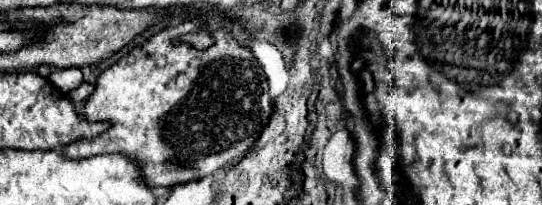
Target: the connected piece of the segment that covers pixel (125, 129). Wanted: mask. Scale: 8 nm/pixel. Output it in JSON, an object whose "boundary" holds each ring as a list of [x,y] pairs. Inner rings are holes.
{"boundary":[[[182,22],[178,24],[176,28],[164,28],[162,32],[154,34],[144,46],[140,48],[134,48],[130,54],[126,54],[120,62],[116,62],[112,68],[104,70],[98,80],[96,80],[96,88],[92,92],[92,96],[88,98],[86,102],[86,108],[84,108],[84,116],[88,120],[102,120],[102,122],[112,122],[112,128],[92,140],[78,140],[70,146],[64,146],[62,148],[62,154],[68,156],[68,158],[88,158],[88,156],[96,156],[96,154],[126,154],[130,156],[132,160],[136,160],[142,168],[144,168],[144,174],[146,174],[146,182],[156,188],[156,186],[166,186],[166,188],[172,188],[176,184],[184,184],[184,182],[190,182],[190,180],[198,180],[198,178],[204,178],[204,176],[210,176],[214,174],[216,170],[220,168],[226,168],[234,158],[238,158],[240,154],[246,154],[254,142],[260,138],[262,130],[266,128],[270,116],[272,116],[272,110],[274,110],[274,104],[272,104],[272,98],[268,94],[268,80],[266,80],[266,74],[262,72],[258,60],[254,58],[254,54],[242,46],[240,42],[236,42],[232,36],[228,34],[216,34],[216,46],[210,46],[208,50],[196,50],[188,44],[178,44],[174,46],[172,40],[180,34],[186,34],[186,32],[192,32],[196,30],[196,22]]]}

